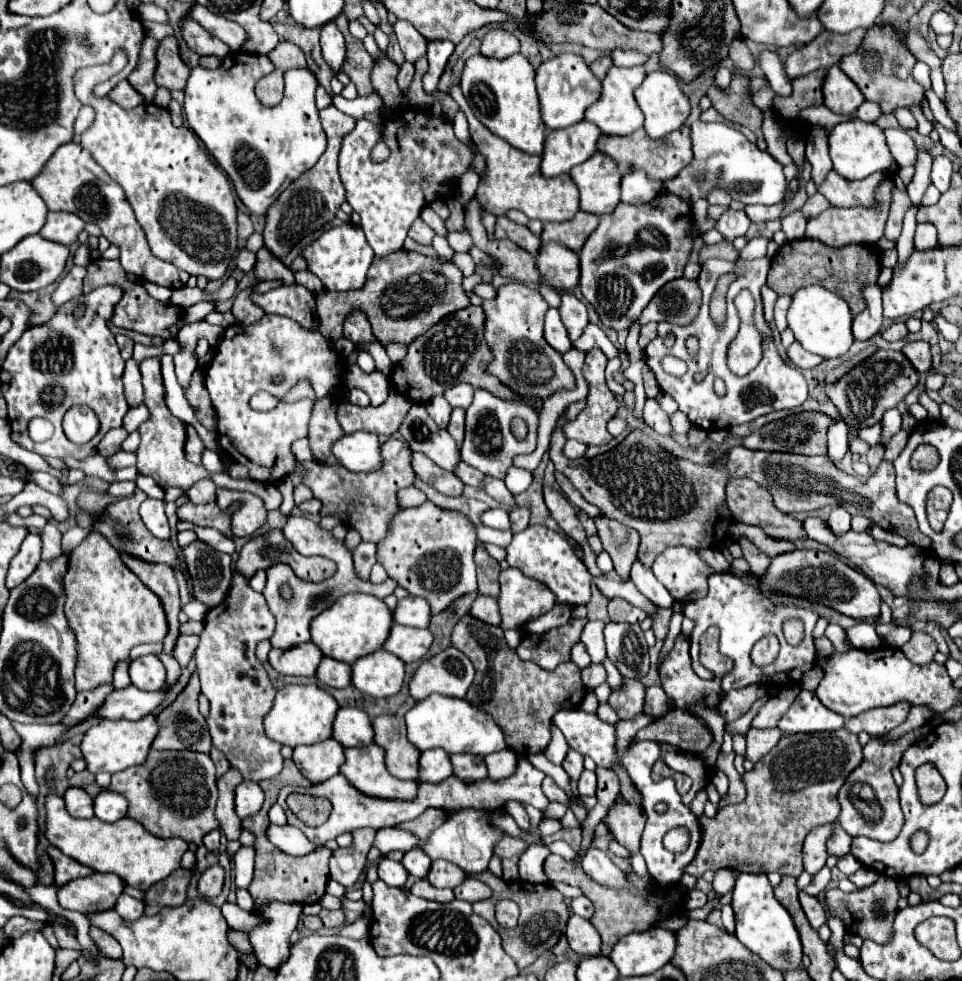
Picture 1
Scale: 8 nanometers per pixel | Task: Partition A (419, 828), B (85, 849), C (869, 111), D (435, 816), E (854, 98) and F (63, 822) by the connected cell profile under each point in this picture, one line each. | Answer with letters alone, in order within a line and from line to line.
A D
B F
C
E

